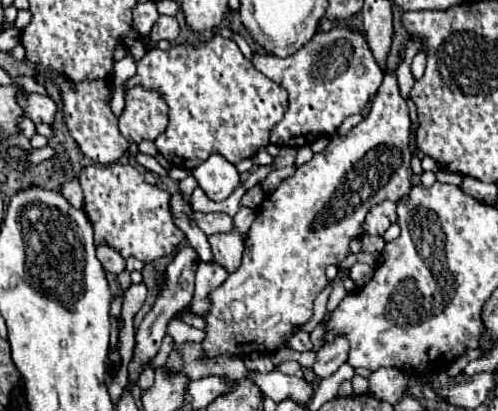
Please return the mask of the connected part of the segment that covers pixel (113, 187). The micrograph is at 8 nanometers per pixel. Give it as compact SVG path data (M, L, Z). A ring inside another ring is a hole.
M113 163L113 165L89 165L83 167L77 175L81 189L83 189L83 199L85 199L85 213L95 229L95 245L107 245L115 249L123 259L135 257L143 263L151 263L155 259L173 255L173 251L185 241L185 233L173 225L173 211L169 209L169 193L159 189L157 185L149 185L143 181L141 173L129 165L129 163Z

